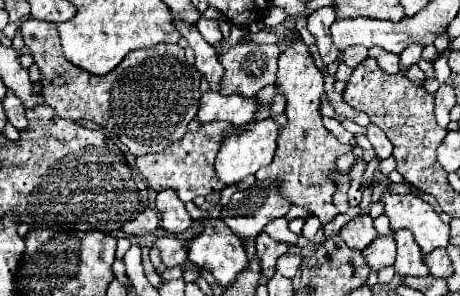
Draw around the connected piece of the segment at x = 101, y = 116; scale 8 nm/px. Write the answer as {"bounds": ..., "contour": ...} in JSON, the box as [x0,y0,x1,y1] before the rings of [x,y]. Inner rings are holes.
{"bounds":[20,19,200,157],"contour":[[[28,19],[22,23],[20,31],[26,47],[42,71],[44,101],[62,119],[86,119],[104,127],[136,157],[160,153],[186,135],[188,123],[196,117],[200,103],[200,73],[196,73],[194,65],[188,65],[180,45],[164,43],[154,45],[152,49],[128,53],[128,57],[124,57],[124,61],[112,73],[100,77],[66,61],[56,23]],[[58,75],[62,75],[66,83],[62,87],[52,87],[50,81]]]}

